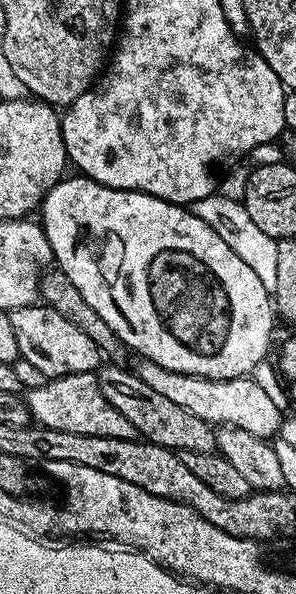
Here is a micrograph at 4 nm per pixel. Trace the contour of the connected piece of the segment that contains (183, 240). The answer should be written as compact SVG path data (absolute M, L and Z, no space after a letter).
M82 174L68 175L60 179L47 191L47 196L41 205L43 217L41 223L45 234L49 238L52 257L57 261L58 268L65 274L69 274L73 286L81 290L81 295L101 319L117 334L117 338L123 343L124 349L136 352L136 357L153 362L157 366L165 366L165 370L173 370L177 374L193 374L201 378L213 378L214 380L236 380L239 376L250 377L259 363L268 359L267 351L271 348L271 327L277 323L276 313L273 311L272 293L261 286L261 278L253 274L246 262L241 262L233 250L201 218L197 218L184 205L173 204L170 200L162 200L156 196L150 196L147 192L130 192L124 188L110 188L97 181L89 179Z

